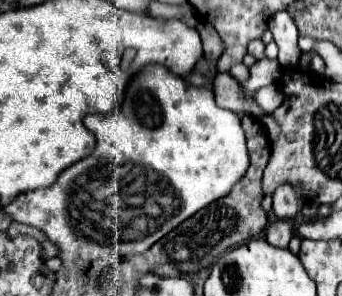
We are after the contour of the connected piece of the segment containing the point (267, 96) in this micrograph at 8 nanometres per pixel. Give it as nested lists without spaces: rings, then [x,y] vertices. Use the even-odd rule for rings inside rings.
[[[270,85],[270,87],[262,87],[260,91],[256,91],[254,101],[262,107],[265,114],[271,114],[276,107],[282,105],[284,93],[280,91],[280,85]]]

